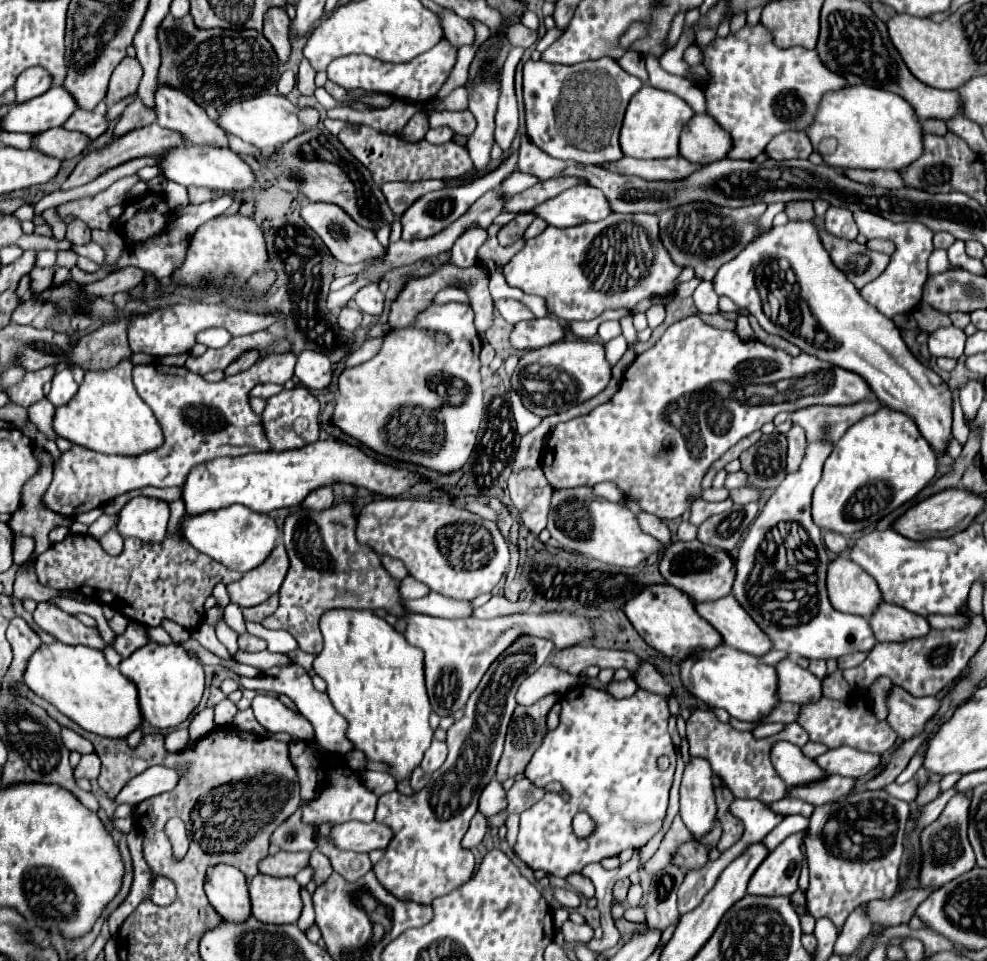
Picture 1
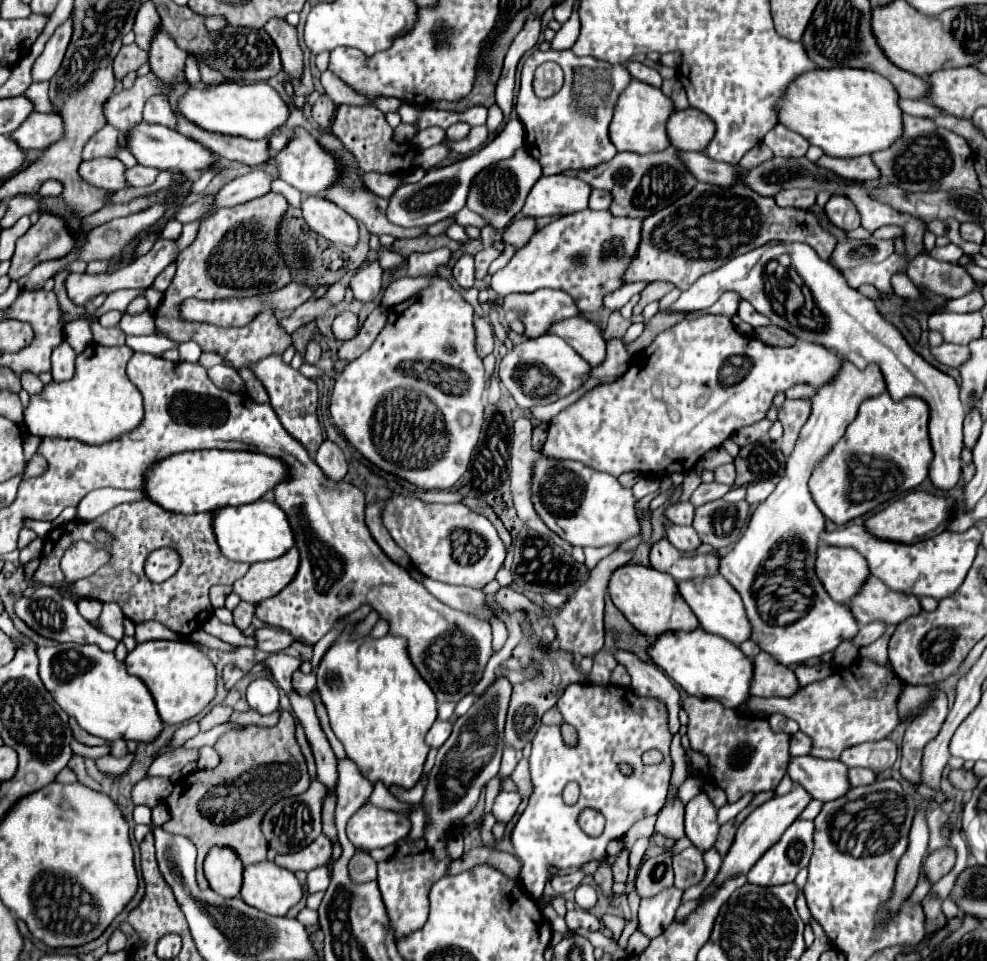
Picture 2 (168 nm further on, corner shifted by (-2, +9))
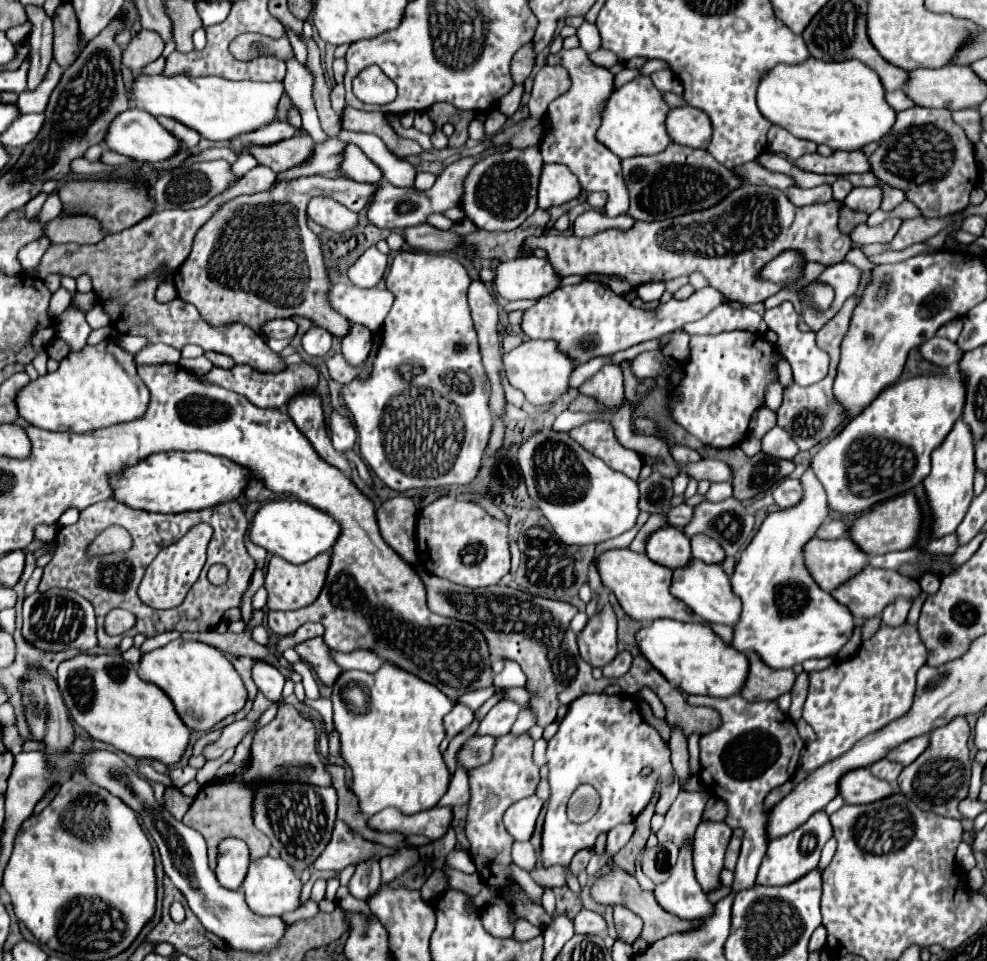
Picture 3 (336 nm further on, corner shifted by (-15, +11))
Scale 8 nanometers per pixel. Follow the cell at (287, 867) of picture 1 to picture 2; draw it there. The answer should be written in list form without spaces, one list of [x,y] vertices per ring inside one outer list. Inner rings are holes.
[[[319,835],[309,847],[301,849],[299,853],[293,855],[277,855],[275,863],[279,867],[285,867],[289,871],[311,871],[315,867],[323,867],[331,859],[331,849],[333,843],[325,835]]]

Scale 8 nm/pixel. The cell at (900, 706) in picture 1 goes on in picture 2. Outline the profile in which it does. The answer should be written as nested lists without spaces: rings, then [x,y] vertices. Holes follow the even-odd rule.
[[[939,693],[919,717],[913,717],[911,723],[907,723],[907,731],[905,731],[903,747],[901,747],[901,769],[899,771],[901,771],[901,777],[909,781],[911,785],[923,783],[921,781],[923,747],[931,739],[935,739],[945,717],[947,717],[947,697],[945,693]]]

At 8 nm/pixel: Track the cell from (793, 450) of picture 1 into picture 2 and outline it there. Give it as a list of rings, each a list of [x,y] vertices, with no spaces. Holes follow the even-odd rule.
[[[785,399],[779,407],[777,419],[783,423],[783,437],[781,437],[781,451],[783,455],[791,455],[795,441],[807,415],[811,413],[811,399]]]

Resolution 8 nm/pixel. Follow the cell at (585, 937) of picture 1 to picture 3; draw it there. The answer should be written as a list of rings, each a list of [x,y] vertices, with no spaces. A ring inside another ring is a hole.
[[[582,909],[574,919],[574,931],[584,935],[604,935],[606,927],[606,919],[600,913],[588,909]]]

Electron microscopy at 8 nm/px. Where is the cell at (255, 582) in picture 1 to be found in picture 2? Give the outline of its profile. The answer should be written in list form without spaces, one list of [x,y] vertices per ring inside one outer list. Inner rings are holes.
[[[293,547],[281,559],[253,563],[249,571],[239,581],[233,583],[233,591],[243,601],[257,605],[283,591],[283,587],[287,587],[287,583],[291,583],[291,579],[295,577],[297,569],[299,569],[299,551]]]

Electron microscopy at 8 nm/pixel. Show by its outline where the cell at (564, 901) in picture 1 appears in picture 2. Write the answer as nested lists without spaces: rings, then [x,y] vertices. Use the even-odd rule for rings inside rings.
[[[579,885],[579,901],[577,905],[583,909],[591,909],[597,903],[597,893],[591,885]]]

